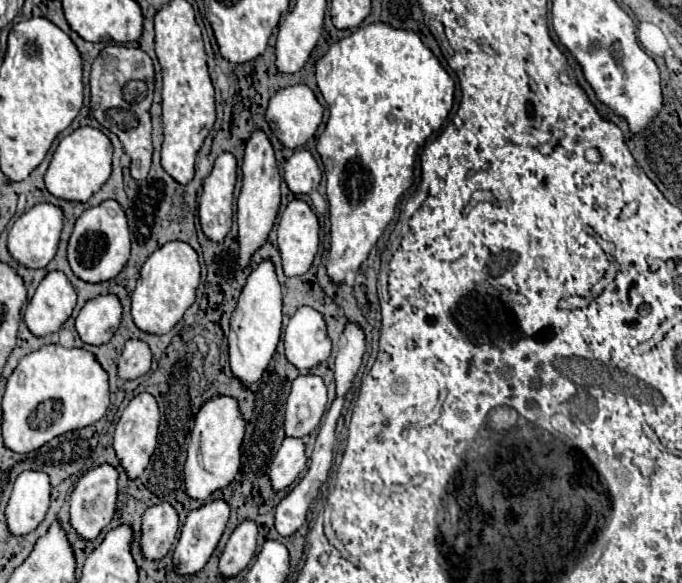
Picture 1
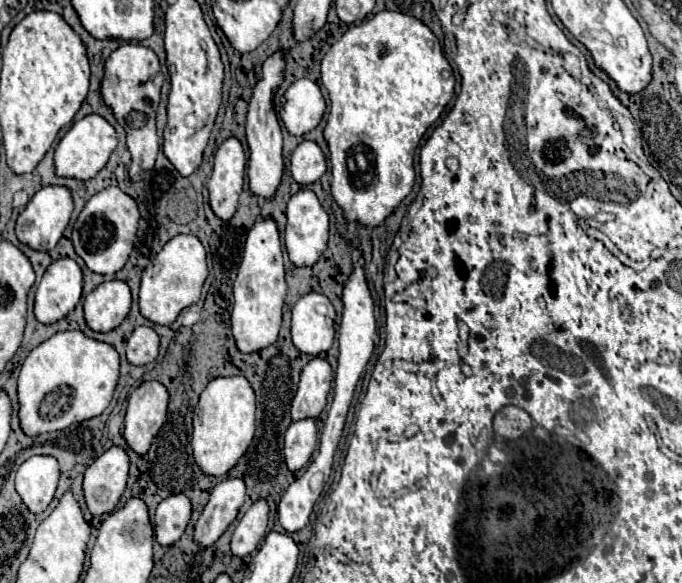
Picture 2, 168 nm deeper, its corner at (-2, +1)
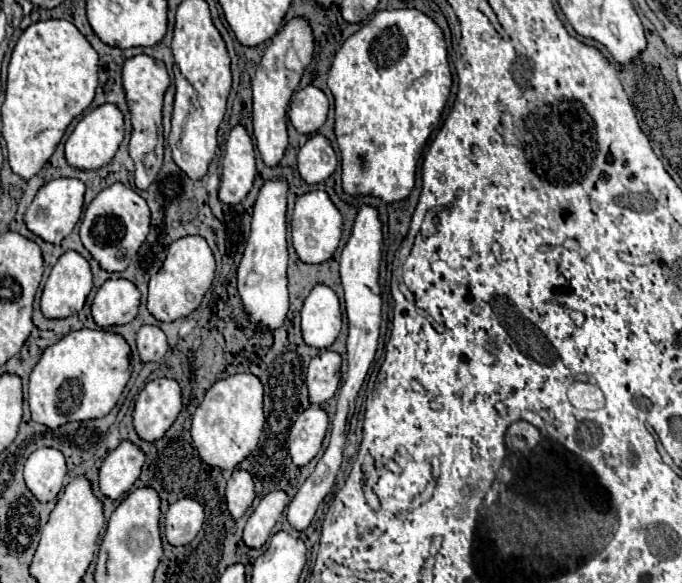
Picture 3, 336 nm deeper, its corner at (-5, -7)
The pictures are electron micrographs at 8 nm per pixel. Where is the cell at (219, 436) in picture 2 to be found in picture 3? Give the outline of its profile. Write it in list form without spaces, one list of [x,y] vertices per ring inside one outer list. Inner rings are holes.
[[[238,373],[216,381],[192,417],[192,441],[200,457],[220,469],[234,469],[258,445],[264,427],[264,389],[252,373]]]

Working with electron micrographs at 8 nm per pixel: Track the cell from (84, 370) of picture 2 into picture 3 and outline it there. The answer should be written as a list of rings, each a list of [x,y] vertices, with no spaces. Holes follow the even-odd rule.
[[[86,327],[72,331],[50,345],[30,373],[32,419],[54,429],[68,421],[104,417],[122,395],[130,373],[130,345],[122,335]]]

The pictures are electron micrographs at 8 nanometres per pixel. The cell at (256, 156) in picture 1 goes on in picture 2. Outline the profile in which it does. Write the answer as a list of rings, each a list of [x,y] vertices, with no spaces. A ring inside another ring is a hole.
[[[275,53],[263,63],[263,77],[253,89],[253,97],[249,101],[249,113],[247,113],[247,145],[249,145],[247,177],[249,177],[251,193],[261,199],[271,199],[283,177],[281,127],[273,109],[273,93],[277,91],[277,85],[281,81],[283,81],[283,53]]]

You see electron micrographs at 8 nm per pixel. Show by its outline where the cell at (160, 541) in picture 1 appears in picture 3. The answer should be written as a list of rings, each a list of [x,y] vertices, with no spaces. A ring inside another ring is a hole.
[[[184,497],[166,511],[166,539],[170,545],[186,545],[202,529],[204,509],[198,501]]]

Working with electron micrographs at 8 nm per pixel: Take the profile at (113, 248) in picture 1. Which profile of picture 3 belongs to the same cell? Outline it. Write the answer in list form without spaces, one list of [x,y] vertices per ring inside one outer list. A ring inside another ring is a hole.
[[[114,183],[100,191],[88,205],[82,225],[80,239],[92,257],[100,263],[104,271],[124,271],[130,259],[136,255],[150,231],[150,209],[146,201],[124,183]]]

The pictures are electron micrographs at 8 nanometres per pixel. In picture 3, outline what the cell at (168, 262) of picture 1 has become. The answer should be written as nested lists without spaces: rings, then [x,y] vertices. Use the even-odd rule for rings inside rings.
[[[188,235],[174,241],[168,247],[166,261],[158,275],[148,283],[148,311],[158,321],[176,321],[190,315],[200,303],[204,293],[210,289],[214,279],[214,253],[206,239],[200,235]]]

